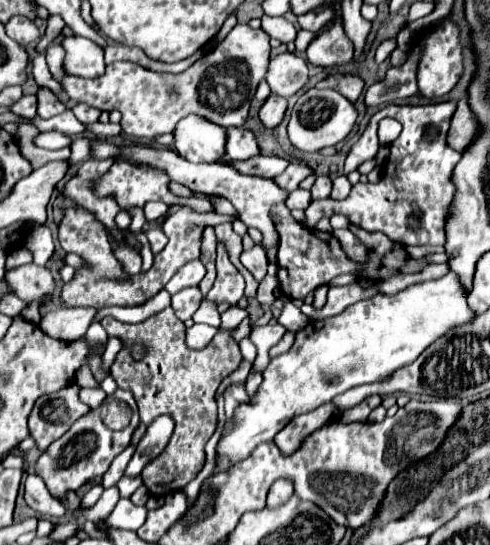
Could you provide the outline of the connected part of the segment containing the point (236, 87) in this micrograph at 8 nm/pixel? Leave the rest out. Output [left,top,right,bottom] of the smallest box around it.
[46,24,270,140]

